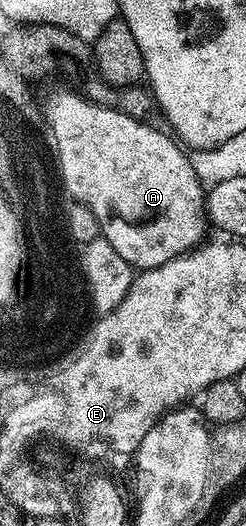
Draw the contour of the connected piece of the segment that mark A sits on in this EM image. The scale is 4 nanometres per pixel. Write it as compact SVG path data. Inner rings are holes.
M69 87L55 90L46 99L45 121L49 124L50 131L53 132L53 145L57 148L57 161L61 164L61 181L65 184L66 191L73 196L72 200L74 202L86 205L90 212L95 215L95 219L101 228L101 236L107 239L107 243L111 243L111 247L115 247L115 251L119 251L119 255L123 255L123 259L128 265L133 266L134 270L154 269L171 259L180 257L183 253L196 250L200 246L197 244L200 243L205 229L207 230L207 218L205 215L207 193L200 179L196 177L195 171L192 170L189 162L190 154L168 132L165 132L166 134L160 133L159 130L152 129L149 123L145 121L136 121L135 118L123 115L119 111L97 105Z

